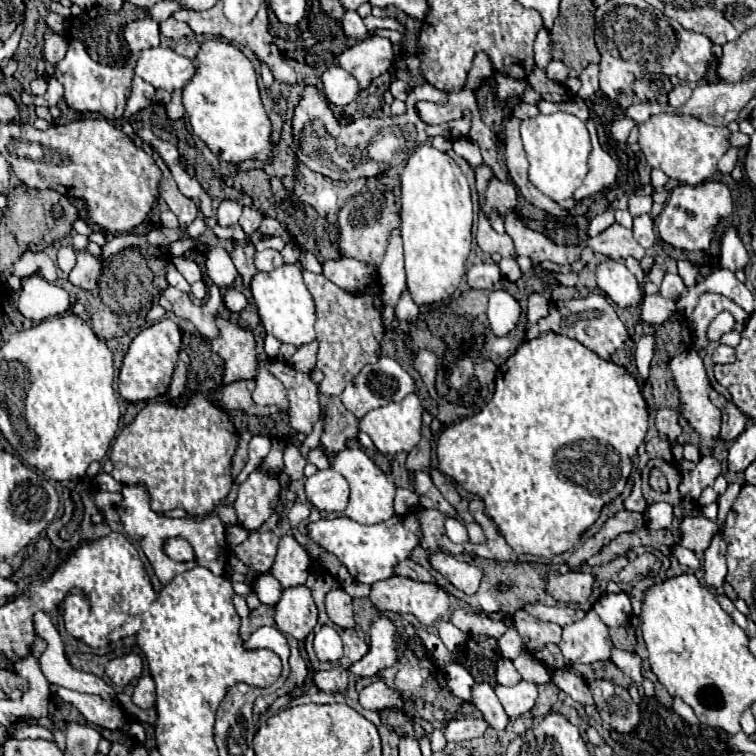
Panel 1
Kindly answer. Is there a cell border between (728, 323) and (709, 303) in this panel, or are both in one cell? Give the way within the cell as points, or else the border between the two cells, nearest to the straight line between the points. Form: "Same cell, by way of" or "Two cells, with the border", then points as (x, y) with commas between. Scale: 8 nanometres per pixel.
Two cells, with the border (709, 342), (707, 330), (718, 313), (729, 311), (737, 322)

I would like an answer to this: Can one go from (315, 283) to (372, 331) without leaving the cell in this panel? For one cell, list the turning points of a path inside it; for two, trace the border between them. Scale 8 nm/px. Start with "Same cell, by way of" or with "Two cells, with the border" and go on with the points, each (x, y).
Same cell, by way of (322, 293), (340, 295), (356, 317), (367, 327)

